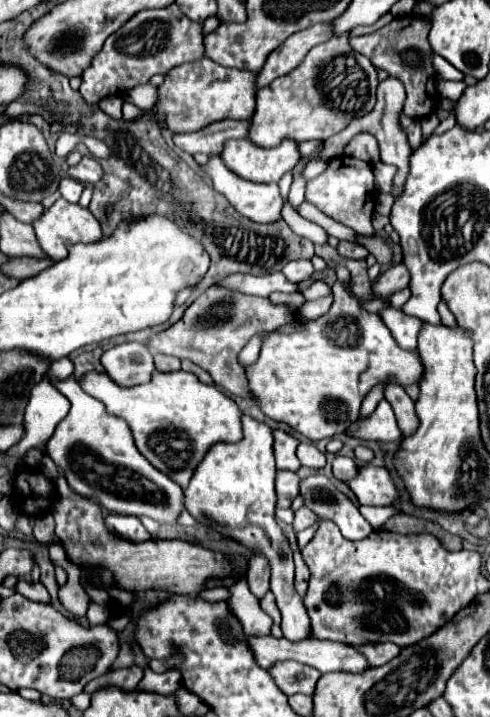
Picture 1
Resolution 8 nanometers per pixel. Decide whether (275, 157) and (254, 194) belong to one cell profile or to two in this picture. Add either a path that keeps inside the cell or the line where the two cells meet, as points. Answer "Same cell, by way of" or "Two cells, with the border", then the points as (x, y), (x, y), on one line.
Two cells, with the border (220, 156), (229, 171), (247, 181), (258, 184), (277, 183)

